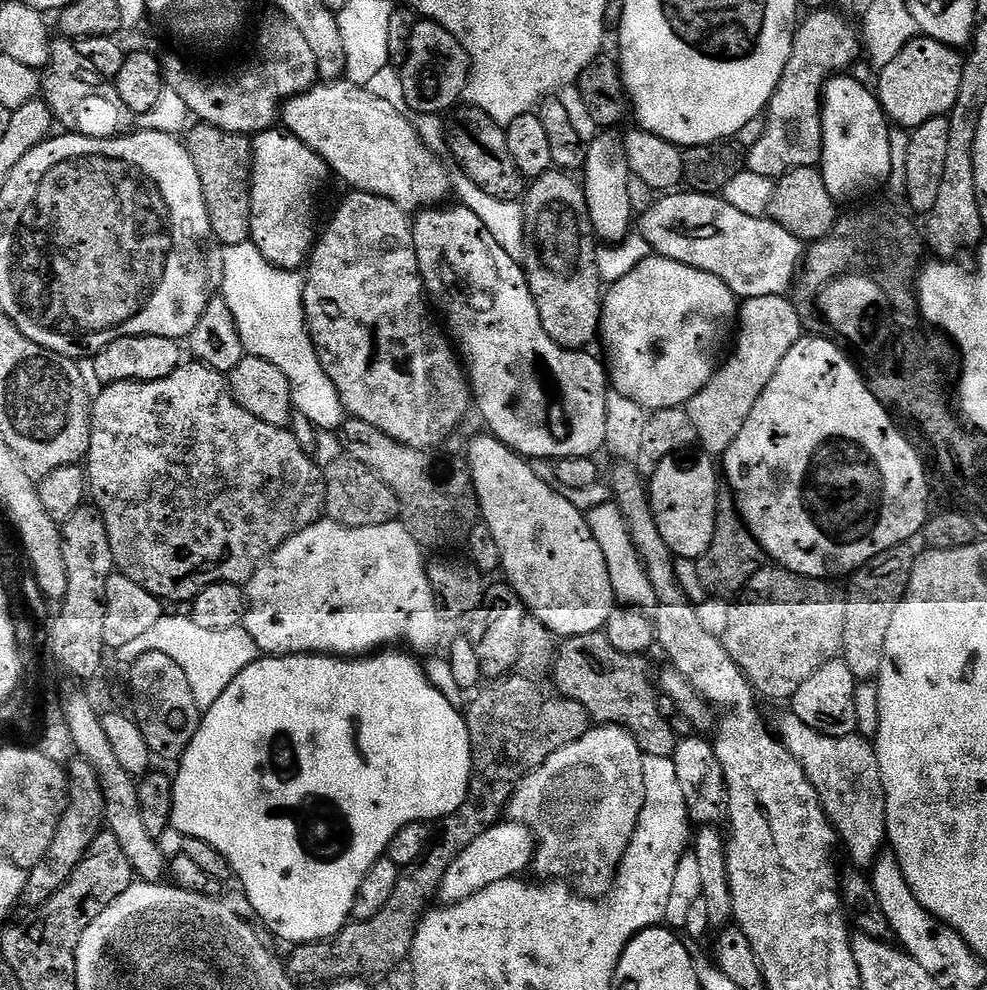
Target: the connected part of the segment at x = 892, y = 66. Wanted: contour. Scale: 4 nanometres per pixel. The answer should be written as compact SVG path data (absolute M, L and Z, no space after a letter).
M920 34L909 41L888 66L878 72L880 81L874 84L876 98L884 108L885 116L893 125L904 130L911 130L922 126L922 122L926 122L930 118L947 116L952 111L954 102L958 102L958 86L962 86L963 69L964 56L957 49Z

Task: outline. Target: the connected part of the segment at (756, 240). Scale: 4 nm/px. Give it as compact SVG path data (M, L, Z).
M672 190L661 195L645 213L638 216L639 235L644 236L646 242L650 242L655 255L682 262L686 266L694 266L698 270L706 270L722 278L722 282L726 282L726 286L730 286L730 290L738 298L784 296L791 289L806 251L805 245L797 236L790 234L790 230L786 230L781 224L769 220L767 215L742 214L742 210L730 206L730 202L726 202L723 195L680 191Z

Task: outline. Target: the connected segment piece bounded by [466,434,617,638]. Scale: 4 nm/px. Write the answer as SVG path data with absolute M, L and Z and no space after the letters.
M491 434L483 435L469 442L466 459L476 487L478 512L483 524L490 526L494 542L498 542L500 566L503 575L508 575L505 576L507 583L512 585L525 609L542 621L556 637L567 638L601 631L617 598L612 592L606 559L591 533L587 515L568 502L560 490L548 485L545 477L539 476L531 468L533 465L519 452L507 448Z

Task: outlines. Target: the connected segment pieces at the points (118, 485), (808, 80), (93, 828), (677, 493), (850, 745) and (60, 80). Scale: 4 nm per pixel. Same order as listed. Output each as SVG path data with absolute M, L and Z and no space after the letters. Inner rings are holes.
M181 363L166 378L119 380L117 384L105 384L91 401L92 429L90 450L86 457L87 491L90 493L90 500L92 498L91 503L106 522L106 534L110 538L110 550L114 554L118 571L138 582L138 586L150 590L150 594L157 596L161 602L191 601L200 589L218 582L247 585L261 560L265 560L278 546L282 546L282 542L321 519L324 507L324 477L313 457L307 451L304 453L299 438L288 432L287 427L271 425L244 409L232 396L228 381L221 373L207 364L191 363Z
M831 7L812 10L807 13L808 17L799 21L796 37L790 50L790 62L782 70L782 78L774 90L763 117L764 129L760 137L753 142L752 148L746 152L747 171L763 176L779 178L785 176L795 168L815 168L822 158L822 101L824 99L824 86L830 77L837 71L839 64L852 64L856 55L862 52L862 36L856 28L840 12L832 12Z
M82 758L67 761L68 804L64 807L62 818L58 822L58 830L54 830L54 842L50 842L50 850L46 850L42 862L38 866L27 869L24 881L23 903L35 906L49 900L67 881L78 862L88 853L94 838L105 827L104 795L102 782L98 778L98 770L90 766Z
M685 450L679 454L673 454L662 458L655 465L652 472L652 480L648 484L648 498L652 502L654 522L658 522L658 534L662 534L662 542L670 546L673 557L682 559L699 558L710 550L710 542L714 538L714 518L716 517L716 476L718 480L718 468L714 465L713 457L703 450Z
M791 714L781 718L778 735L790 754L798 758L802 770L806 770L806 778L810 778L828 821L836 829L843 851L845 848L852 855L851 863L871 865L881 855L883 848L880 847L885 847L888 834L884 787L875 743L859 734L822 736Z
M68 38L52 41L52 56L42 69L42 98L52 111L55 123L78 136L110 138L125 135L133 127L134 114L118 98L115 83L93 72L90 62L78 54L75 43Z

